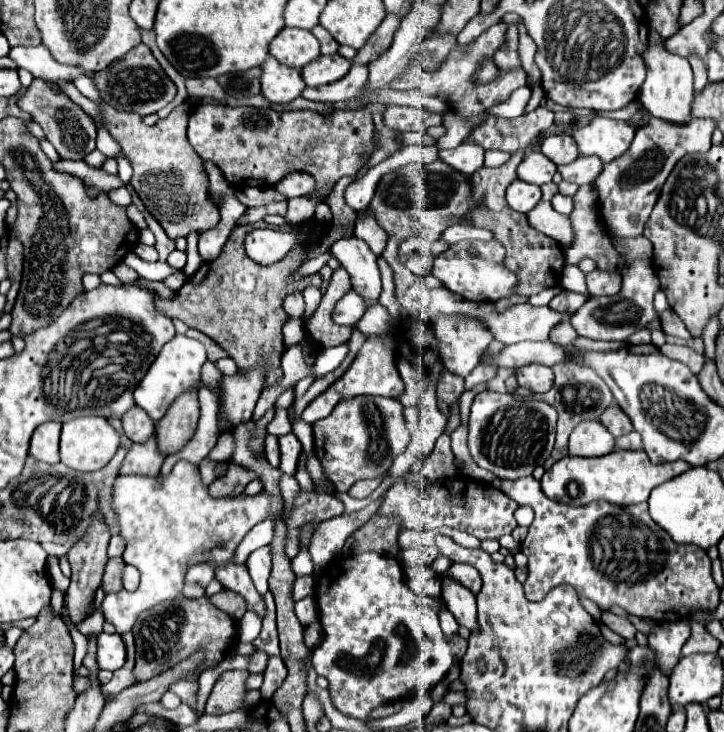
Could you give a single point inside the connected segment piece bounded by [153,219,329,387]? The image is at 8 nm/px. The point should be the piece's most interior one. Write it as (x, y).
(246, 316)

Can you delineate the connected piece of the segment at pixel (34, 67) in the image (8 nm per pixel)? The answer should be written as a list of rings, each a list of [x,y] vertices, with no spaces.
[[[37,45],[37,47],[15,47],[9,51],[7,55],[11,61],[17,63],[17,67],[27,69],[29,73],[33,73],[33,77],[45,79],[45,81],[53,81],[57,83],[59,79],[67,79],[73,81],[77,77],[91,77],[93,71],[87,71],[83,67],[77,65],[63,65],[59,61],[55,61],[55,57],[49,53],[49,49],[45,49],[45,45]]]

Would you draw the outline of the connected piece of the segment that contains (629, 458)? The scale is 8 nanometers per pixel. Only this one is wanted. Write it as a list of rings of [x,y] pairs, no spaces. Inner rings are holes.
[[[611,451],[609,455],[587,459],[587,457],[573,457],[567,455],[557,461],[551,469],[545,471],[541,479],[541,489],[549,499],[567,503],[567,505],[587,505],[591,501],[609,501],[615,505],[635,505],[649,499],[653,487],[689,471],[691,467],[685,461],[661,463],[653,465],[645,451]]]

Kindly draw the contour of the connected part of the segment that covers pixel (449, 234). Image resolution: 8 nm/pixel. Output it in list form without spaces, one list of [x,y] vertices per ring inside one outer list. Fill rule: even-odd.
[[[453,225],[453,227],[447,227],[443,233],[441,233],[441,239],[447,241],[449,245],[455,245],[459,241],[465,241],[465,239],[481,239],[481,241],[491,241],[491,233],[485,231],[485,229],[475,229],[475,227],[461,227],[461,225]]]

